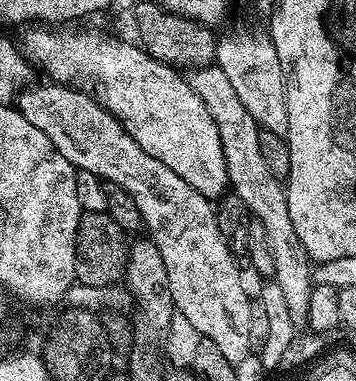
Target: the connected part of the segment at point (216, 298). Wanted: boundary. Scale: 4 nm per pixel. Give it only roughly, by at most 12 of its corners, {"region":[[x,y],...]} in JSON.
{"region":[[44,81],[18,110],[77,171],[125,190],[171,306],[243,365],[241,264],[216,207],[91,94]]}

